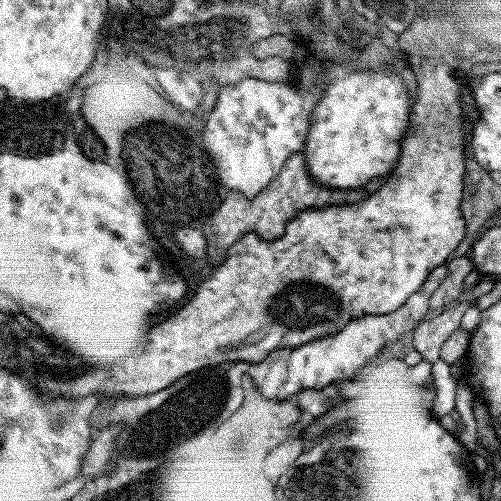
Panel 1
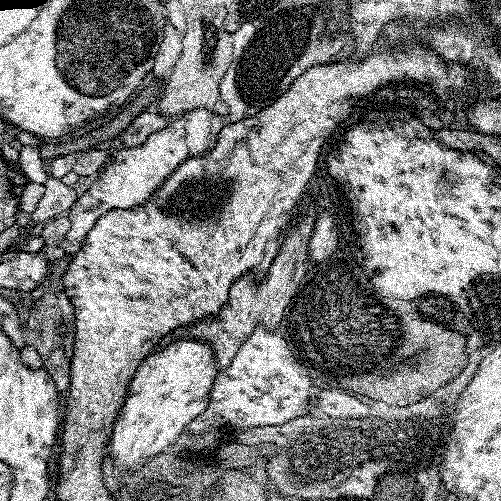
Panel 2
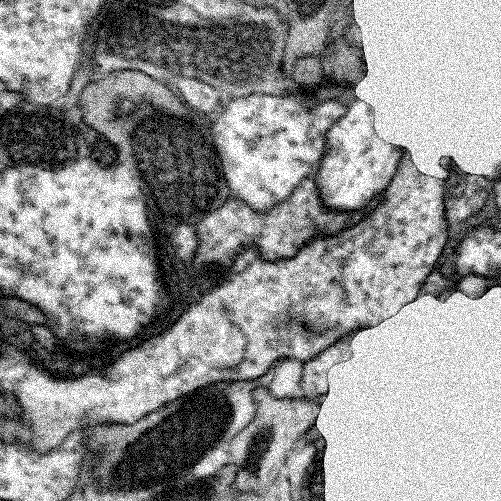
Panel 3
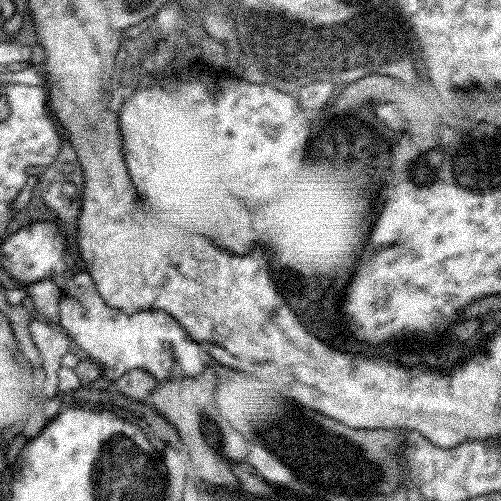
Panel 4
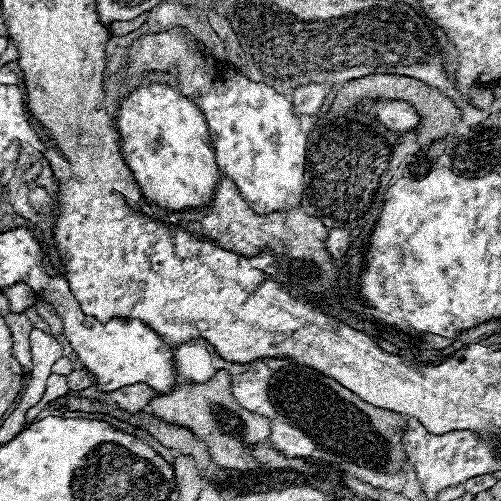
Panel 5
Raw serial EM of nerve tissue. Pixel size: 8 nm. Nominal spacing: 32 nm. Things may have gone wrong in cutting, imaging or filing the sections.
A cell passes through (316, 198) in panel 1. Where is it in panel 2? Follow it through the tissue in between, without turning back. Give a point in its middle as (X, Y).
(242, 309)

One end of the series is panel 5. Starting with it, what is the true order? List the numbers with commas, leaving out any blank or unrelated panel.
5, 4, 3, 2, 1

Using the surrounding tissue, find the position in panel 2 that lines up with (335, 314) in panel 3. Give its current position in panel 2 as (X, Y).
(174, 223)

